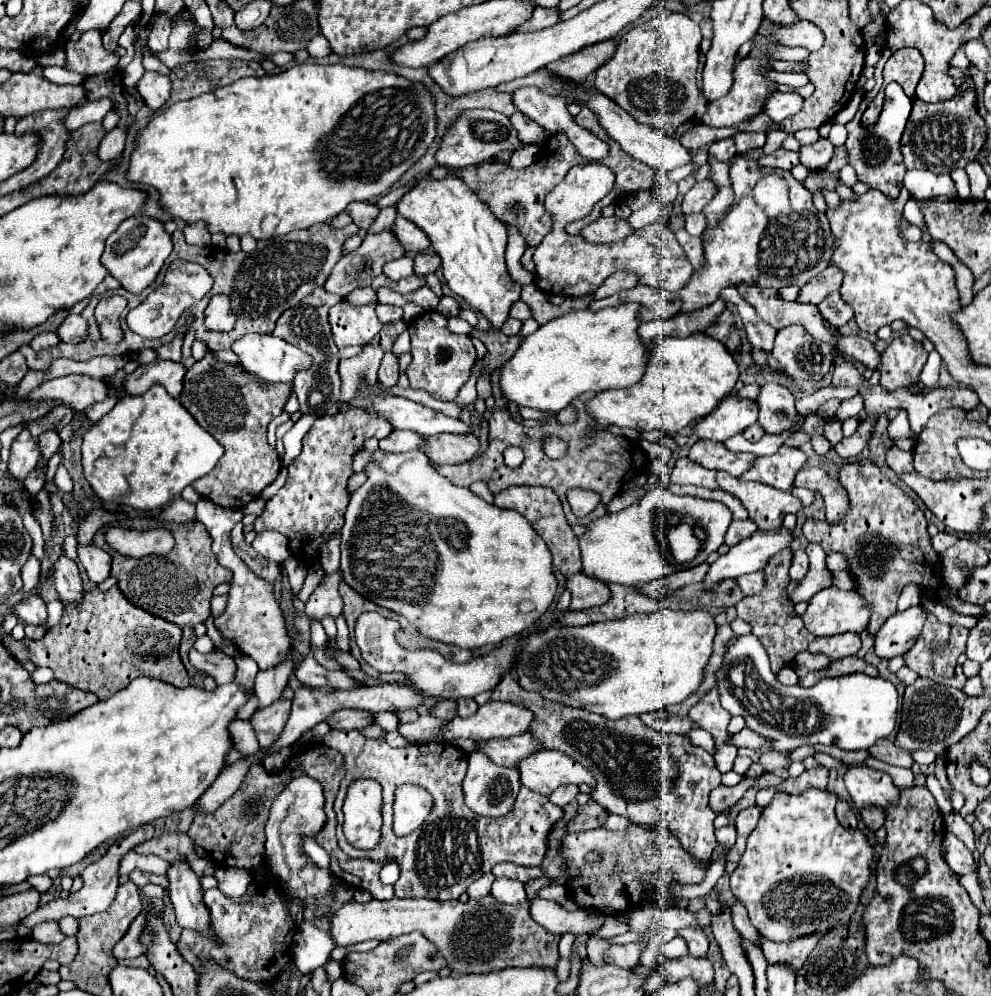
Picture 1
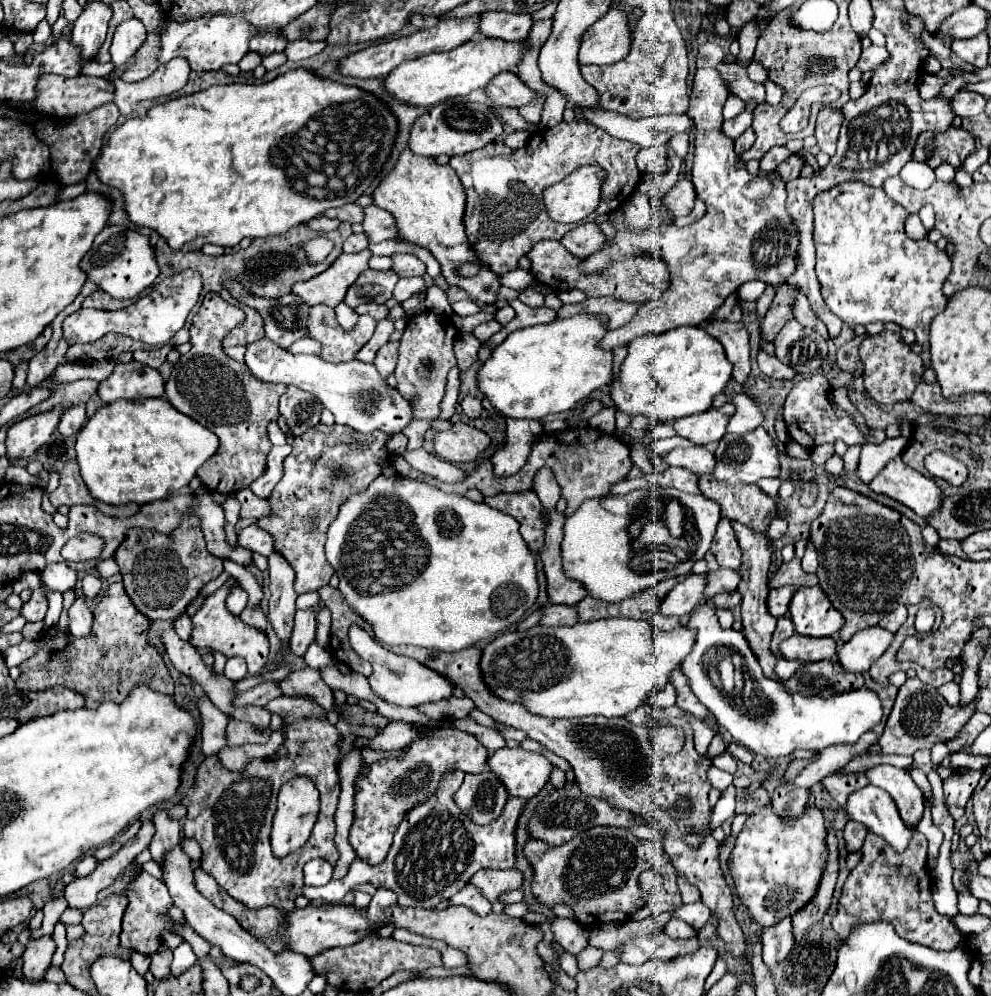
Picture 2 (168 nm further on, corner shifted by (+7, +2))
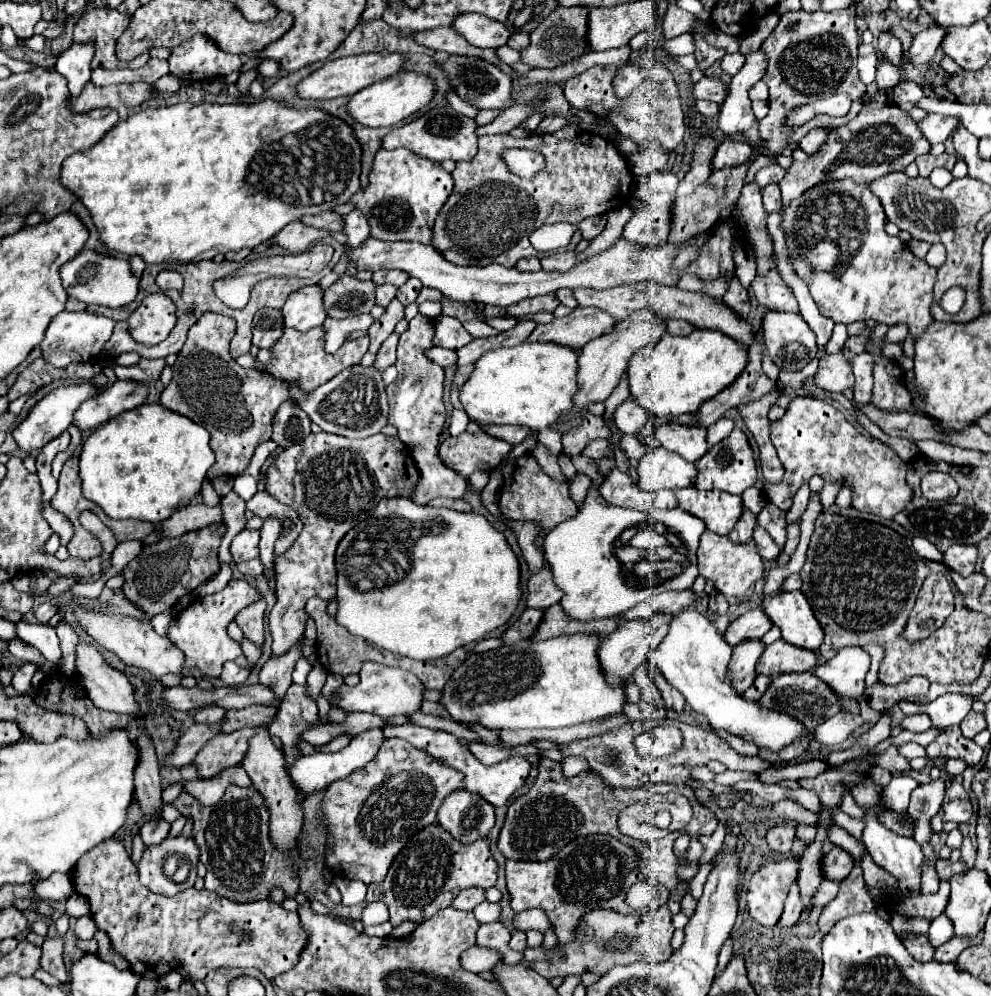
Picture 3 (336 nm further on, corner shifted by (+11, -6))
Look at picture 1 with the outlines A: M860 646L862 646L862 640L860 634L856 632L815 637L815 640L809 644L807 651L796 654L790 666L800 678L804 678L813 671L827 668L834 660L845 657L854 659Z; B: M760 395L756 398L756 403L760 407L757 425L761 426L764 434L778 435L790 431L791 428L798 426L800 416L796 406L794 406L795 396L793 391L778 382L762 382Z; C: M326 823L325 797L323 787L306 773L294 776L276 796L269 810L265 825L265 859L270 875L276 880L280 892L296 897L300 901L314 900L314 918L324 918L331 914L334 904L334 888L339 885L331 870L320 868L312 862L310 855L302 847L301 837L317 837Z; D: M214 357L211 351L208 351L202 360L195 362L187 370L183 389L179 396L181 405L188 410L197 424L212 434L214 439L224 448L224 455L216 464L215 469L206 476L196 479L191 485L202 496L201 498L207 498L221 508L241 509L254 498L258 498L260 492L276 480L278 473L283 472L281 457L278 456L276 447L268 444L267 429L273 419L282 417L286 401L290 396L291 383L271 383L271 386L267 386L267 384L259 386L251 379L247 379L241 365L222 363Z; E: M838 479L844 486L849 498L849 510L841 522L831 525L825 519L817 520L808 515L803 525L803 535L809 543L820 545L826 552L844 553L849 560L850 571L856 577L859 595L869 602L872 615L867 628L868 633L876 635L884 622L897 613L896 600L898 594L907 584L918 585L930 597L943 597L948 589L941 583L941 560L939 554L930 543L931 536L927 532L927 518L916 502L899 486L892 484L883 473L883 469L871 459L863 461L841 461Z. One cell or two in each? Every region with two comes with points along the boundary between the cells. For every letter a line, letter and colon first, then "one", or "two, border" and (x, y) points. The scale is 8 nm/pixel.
A: two, border (806, 651), (812, 653), (819, 652), (833, 660)
B: one
C: one
D: one
E: one

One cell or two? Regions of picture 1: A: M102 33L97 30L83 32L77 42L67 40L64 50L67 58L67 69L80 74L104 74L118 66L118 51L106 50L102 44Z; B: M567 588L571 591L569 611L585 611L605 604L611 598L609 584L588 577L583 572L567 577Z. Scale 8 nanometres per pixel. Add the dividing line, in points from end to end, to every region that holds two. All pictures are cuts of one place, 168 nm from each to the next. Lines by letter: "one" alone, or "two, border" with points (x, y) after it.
A: one
B: one

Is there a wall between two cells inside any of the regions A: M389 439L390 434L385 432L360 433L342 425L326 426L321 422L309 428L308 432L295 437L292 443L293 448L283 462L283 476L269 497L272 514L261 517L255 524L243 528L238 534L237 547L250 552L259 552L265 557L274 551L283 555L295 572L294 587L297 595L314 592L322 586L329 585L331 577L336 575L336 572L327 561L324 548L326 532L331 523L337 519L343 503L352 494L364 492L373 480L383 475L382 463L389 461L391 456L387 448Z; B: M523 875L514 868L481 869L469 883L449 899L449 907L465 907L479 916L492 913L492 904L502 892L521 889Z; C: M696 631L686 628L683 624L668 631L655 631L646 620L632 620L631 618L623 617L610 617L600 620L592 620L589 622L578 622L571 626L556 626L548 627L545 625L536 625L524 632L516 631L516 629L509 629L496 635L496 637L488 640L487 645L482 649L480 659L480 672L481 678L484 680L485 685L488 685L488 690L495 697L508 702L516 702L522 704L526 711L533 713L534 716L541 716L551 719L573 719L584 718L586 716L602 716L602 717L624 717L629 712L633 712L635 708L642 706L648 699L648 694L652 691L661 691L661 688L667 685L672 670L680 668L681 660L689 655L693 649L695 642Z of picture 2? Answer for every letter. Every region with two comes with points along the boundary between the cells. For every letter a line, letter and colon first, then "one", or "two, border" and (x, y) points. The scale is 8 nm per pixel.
A: two, border (256, 522), (272, 538), (274, 550)
B: two, border (468, 883), (474, 885), (491, 904)
C: one

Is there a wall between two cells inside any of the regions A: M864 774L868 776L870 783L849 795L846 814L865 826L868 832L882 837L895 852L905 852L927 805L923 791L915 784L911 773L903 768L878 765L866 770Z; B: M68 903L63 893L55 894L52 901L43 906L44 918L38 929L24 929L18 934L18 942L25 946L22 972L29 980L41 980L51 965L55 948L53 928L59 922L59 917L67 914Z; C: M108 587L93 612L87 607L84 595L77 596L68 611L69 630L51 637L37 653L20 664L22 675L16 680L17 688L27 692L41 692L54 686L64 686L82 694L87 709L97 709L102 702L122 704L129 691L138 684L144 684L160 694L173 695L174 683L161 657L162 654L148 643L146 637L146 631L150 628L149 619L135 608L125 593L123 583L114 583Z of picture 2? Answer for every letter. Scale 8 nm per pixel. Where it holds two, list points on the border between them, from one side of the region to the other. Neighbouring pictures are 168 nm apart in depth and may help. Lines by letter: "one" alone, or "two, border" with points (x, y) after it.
A: two, border (870, 783), (881, 787), (889, 795), (896, 806), (900, 818), (907, 825), (915, 829)
B: two, border (30, 929), (28, 931), (30, 939), (37, 939), (46, 934), (50, 935)
C: two, border (92, 612), (91, 632), (87, 636), (77, 637), (67, 631)

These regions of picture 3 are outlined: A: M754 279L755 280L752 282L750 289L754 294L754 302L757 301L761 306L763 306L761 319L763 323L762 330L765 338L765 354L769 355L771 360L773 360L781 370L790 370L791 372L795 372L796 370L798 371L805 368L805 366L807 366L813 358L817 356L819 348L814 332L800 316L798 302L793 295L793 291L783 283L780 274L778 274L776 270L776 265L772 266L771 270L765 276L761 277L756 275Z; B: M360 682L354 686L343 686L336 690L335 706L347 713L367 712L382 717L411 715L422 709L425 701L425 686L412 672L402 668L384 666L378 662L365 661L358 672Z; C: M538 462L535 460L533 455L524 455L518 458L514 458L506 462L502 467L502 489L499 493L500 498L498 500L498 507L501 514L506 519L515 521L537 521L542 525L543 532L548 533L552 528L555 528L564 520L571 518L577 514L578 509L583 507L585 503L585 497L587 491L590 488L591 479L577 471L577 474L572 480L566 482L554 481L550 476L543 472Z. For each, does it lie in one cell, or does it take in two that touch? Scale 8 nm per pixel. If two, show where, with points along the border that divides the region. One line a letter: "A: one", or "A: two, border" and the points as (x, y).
A: two, border (763, 312), (772, 310), (799, 314)
B: one
C: two, border (569, 481), (567, 487), (568, 495), (578, 508)

